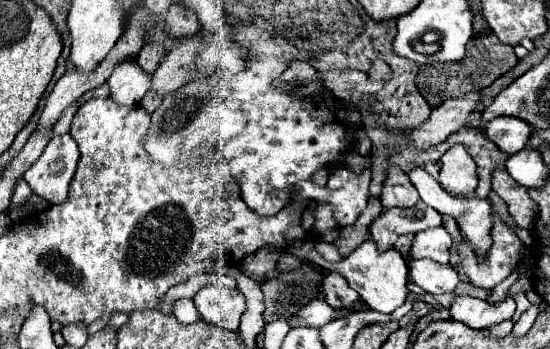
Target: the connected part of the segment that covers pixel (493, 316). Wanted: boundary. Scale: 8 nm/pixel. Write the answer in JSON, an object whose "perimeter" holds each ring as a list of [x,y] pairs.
{"perimeter":[[[455,297],[449,313],[453,321],[461,321],[471,329],[483,329],[511,319],[515,313],[515,301],[507,297],[497,305],[489,305],[475,297]]]}

